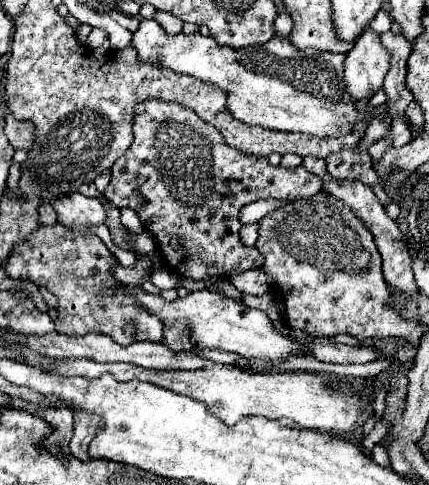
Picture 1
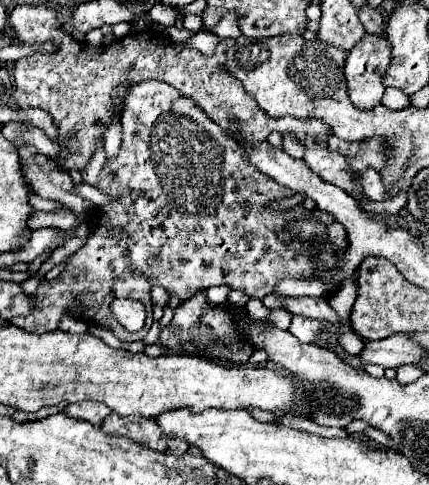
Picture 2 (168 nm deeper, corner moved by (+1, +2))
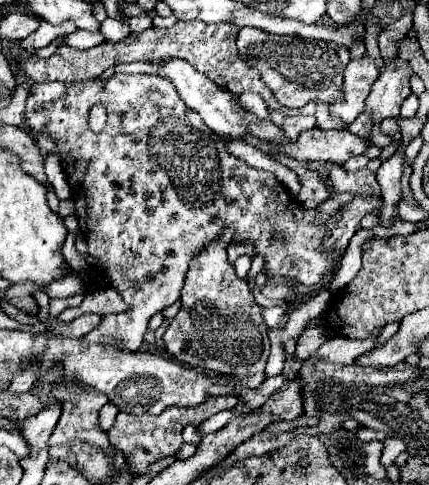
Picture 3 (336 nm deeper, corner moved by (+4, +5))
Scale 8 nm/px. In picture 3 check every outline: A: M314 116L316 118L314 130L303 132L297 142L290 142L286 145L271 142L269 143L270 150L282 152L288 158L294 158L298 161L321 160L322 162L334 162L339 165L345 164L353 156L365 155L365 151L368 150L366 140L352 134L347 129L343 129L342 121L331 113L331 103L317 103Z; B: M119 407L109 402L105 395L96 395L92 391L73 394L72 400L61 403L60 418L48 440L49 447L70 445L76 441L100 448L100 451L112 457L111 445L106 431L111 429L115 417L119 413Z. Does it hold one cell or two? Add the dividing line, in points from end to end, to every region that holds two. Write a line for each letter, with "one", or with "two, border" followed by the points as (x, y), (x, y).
A: two, border (315, 127), (329, 128), (342, 128)
B: two, border (109, 402), (97, 412), (97, 423), (105, 431)

